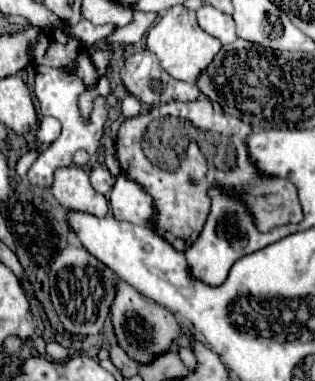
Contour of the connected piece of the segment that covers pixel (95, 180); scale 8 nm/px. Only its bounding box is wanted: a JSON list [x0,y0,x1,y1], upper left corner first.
[91,168,115,196]

